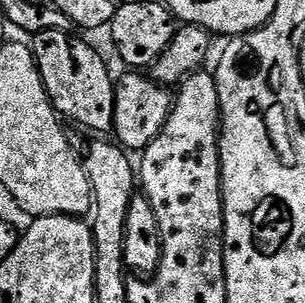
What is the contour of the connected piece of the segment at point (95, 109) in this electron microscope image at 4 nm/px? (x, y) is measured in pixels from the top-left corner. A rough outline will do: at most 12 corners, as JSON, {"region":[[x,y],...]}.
{"region":[[69,30],[32,35],[62,119],[112,131],[114,75]]}

